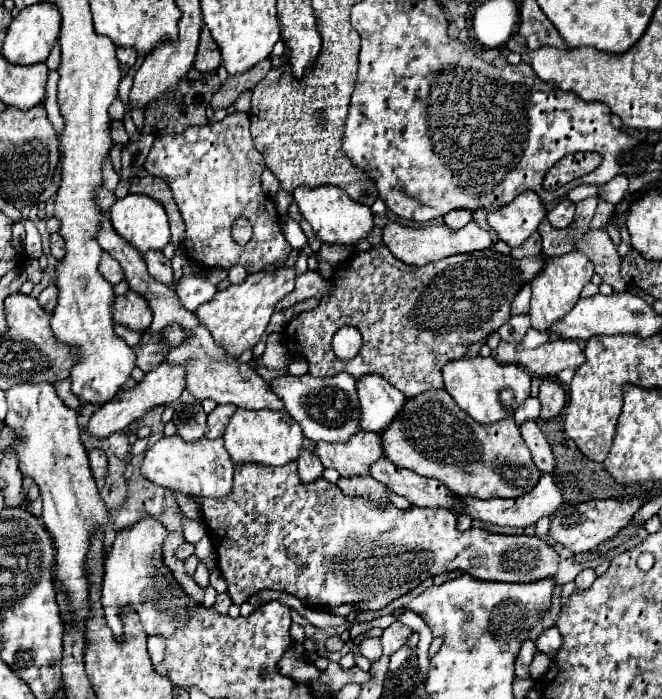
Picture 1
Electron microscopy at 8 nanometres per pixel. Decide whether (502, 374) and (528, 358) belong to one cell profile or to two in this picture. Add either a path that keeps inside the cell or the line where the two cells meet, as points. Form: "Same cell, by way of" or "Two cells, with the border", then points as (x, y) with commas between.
Two cells, with the border (494, 356), (500, 363), (521, 365), (522, 367), (524, 367), (524, 369), (527, 369), (531, 373), (531, 376)

